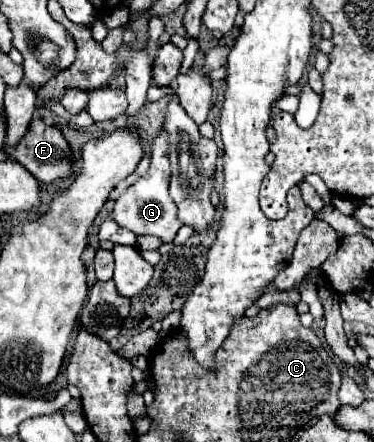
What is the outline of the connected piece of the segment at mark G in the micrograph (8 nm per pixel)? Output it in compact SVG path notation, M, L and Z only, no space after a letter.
M165 128L159 130L159 134L155 136L155 140L151 142L151 166L145 172L145 176L141 180L137 180L133 186L129 186L117 200L113 206L113 220L139 234L155 234L159 236L163 242L171 242L177 234L177 230L183 226L177 220L177 206L173 206L173 200L169 198L169 134Z

